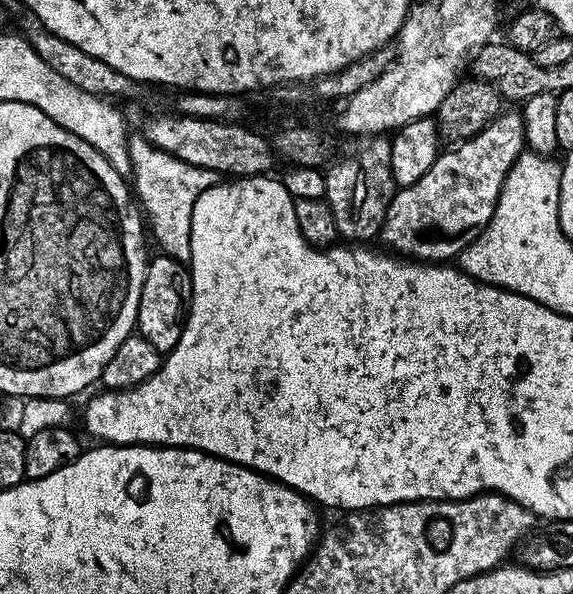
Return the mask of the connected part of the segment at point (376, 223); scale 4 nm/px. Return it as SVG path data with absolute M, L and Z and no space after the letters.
M386 135L364 139L356 152L340 155L326 169L327 195L325 202L333 210L340 237L347 242L371 242L383 231L389 202L393 202L397 185L391 169L391 142Z

